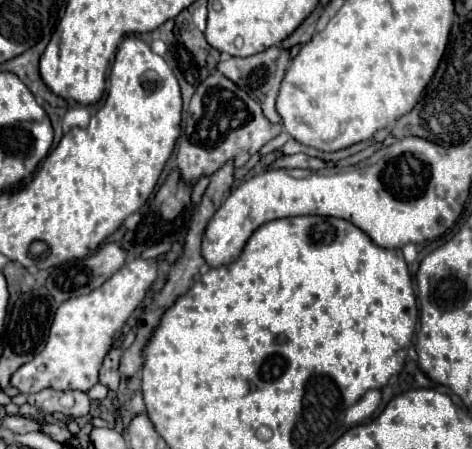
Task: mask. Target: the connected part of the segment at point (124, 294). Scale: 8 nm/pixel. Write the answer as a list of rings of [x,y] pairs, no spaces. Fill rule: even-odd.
[[[134,259],[128,261],[120,271],[116,271],[110,281],[106,281],[98,291],[64,301],[54,315],[54,323],[50,327],[50,337],[44,351],[40,351],[40,355],[36,355],[30,363],[24,363],[12,375],[10,385],[24,395],[38,393],[46,387],[60,391],[90,391],[90,387],[98,383],[98,371],[106,353],[112,349],[114,335],[122,331],[128,317],[142,303],[156,277],[156,259]]]

